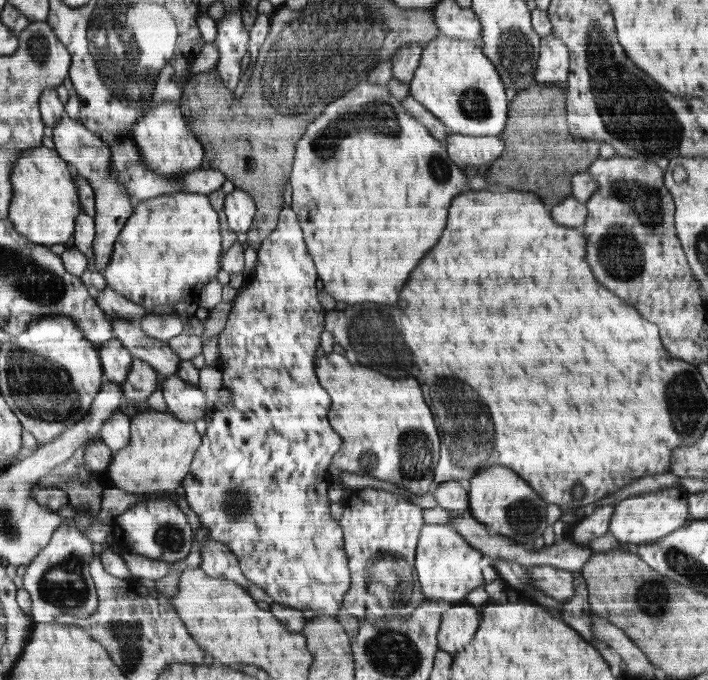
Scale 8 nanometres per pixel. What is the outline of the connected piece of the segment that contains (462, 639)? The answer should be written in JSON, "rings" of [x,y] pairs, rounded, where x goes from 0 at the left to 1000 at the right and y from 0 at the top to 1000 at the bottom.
{"rings":[[[641,888],[630,897],[619,929],[621,953],[633,960],[644,962],[655,956],[658,947],[669,938],[678,921],[678,903],[664,888]]]}

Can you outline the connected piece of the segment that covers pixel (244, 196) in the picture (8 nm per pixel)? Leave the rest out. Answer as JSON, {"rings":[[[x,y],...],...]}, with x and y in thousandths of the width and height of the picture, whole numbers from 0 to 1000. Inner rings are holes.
{"rings":[[[332,276],[328,284],[318,288],[315,309],[325,335],[335,344],[350,341],[356,335],[359,315],[363,315],[363,303],[359,303],[359,296],[356,287],[345,278]]]}

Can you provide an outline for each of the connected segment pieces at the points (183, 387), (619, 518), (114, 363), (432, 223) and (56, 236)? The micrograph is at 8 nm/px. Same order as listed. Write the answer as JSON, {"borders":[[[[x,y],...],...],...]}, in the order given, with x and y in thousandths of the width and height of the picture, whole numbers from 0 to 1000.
{"borders":[[[[250,550],[232,556],[229,579],[237,604],[257,621],[275,621],[297,604],[288,572],[260,562]]],[[[944,718],[918,726],[900,728],[893,732],[879,735],[867,747],[867,759],[862,765],[859,781],[876,799],[886,799],[891,804],[900,801],[925,799],[946,784],[963,778],[972,765],[973,741],[970,729],[966,729],[963,718]]],[[[155,500],[144,506],[143,526],[150,556],[171,568],[186,538],[188,524],[185,519],[169,500]]],[[[507,121],[460,154],[452,171],[436,178],[431,200],[421,209],[410,256],[411,304],[429,335],[431,356],[449,406],[475,444],[489,444],[493,450],[511,444],[554,450],[562,444],[562,432],[576,415],[579,400],[621,353],[638,291],[650,287],[661,271],[661,262],[634,231],[627,212],[610,203],[590,175],[573,168],[565,147],[554,144],[548,131],[545,125]]],[[[59,215],[32,222],[20,238],[20,303],[13,303],[13,322],[25,343],[66,363],[96,359],[105,347],[113,303],[103,251],[78,218],[71,221]]]]}

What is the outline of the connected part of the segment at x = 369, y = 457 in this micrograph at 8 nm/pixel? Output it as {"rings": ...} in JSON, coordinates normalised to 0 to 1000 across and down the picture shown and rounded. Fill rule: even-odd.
{"rings":[[[472,518],[449,526],[444,543],[455,568],[465,579],[472,579],[465,621],[489,646],[472,672],[472,685],[480,693],[554,709],[585,728],[602,726],[613,706],[621,644],[610,606],[596,585],[593,565],[585,556],[576,565],[568,559],[554,559],[517,538],[492,535],[486,522]],[[568,656],[573,656],[571,668]]]}

